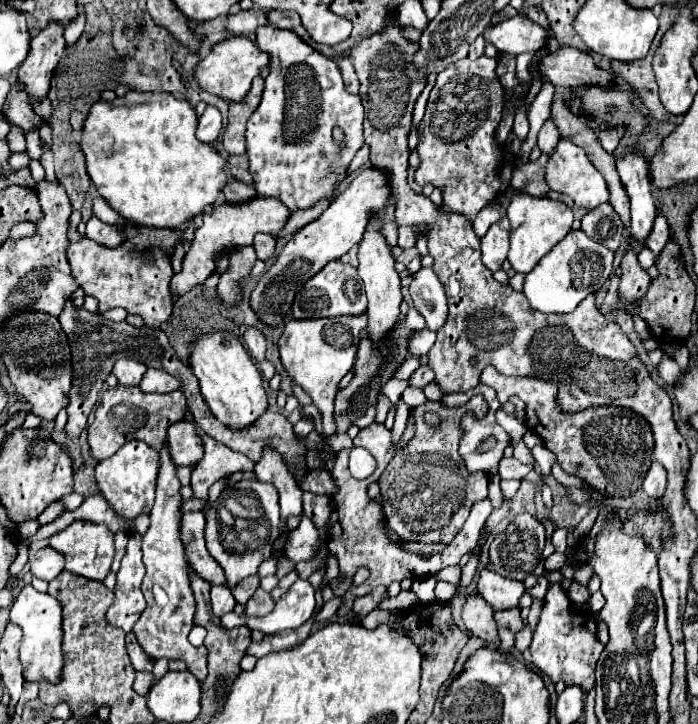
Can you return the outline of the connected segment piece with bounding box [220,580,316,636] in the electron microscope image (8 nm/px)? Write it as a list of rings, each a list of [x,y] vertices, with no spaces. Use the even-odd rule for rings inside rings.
[[[296,580],[292,588],[276,602],[276,608],[266,618],[250,618],[228,612],[220,618],[220,624],[224,628],[248,626],[252,630],[262,630],[264,634],[270,636],[280,630],[298,628],[300,624],[304,624],[312,616],[314,606],[316,600],[314,600],[312,584],[308,580]]]

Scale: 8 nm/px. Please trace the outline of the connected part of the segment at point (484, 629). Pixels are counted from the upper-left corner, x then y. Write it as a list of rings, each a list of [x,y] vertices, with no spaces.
[[[468,596],[464,610],[462,610],[462,618],[464,618],[464,624],[472,636],[486,640],[490,646],[494,646],[498,642],[494,610],[484,598]]]

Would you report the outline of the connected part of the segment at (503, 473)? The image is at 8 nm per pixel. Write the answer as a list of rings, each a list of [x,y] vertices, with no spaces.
[[[512,456],[512,458],[502,458],[502,460],[500,460],[500,466],[498,466],[498,474],[500,474],[500,478],[522,480],[528,472],[530,472],[530,468],[524,466],[524,464],[520,464],[514,456]]]

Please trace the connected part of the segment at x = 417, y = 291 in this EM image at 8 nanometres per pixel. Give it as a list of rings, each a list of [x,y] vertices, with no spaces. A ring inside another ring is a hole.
[[[420,268],[414,274],[410,296],[414,300],[414,308],[424,316],[426,326],[430,330],[440,330],[444,326],[444,320],[448,318],[448,306],[444,288],[432,268]]]

